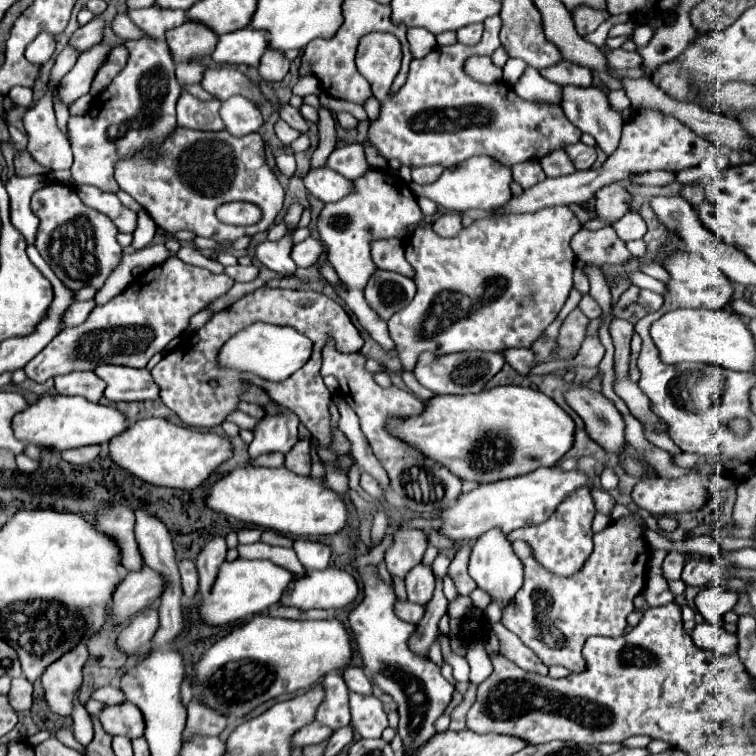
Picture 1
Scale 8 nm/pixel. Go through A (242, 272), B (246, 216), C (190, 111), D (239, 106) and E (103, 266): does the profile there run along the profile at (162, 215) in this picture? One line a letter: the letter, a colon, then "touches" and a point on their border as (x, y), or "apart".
A: apart
B: touches (239, 224)
C: touches (199, 129)
D: touches (235, 135)
E: apart

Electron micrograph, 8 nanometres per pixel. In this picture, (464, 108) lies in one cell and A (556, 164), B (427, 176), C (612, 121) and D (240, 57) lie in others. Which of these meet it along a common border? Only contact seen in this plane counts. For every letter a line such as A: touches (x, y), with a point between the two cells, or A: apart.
A: touches (551, 152)
B: touches (430, 164)
C: touches (568, 119)
D: apart

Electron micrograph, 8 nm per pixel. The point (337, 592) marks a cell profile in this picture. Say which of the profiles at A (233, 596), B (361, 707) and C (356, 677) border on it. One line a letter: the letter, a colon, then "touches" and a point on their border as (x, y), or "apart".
A: touches (285, 588)
B: apart
C: apart

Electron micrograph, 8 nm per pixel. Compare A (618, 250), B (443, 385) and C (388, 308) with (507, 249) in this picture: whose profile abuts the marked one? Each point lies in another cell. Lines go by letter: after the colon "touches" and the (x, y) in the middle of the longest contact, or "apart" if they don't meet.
A: touches (571, 246)
B: touches (452, 352)
C: touches (408, 303)

